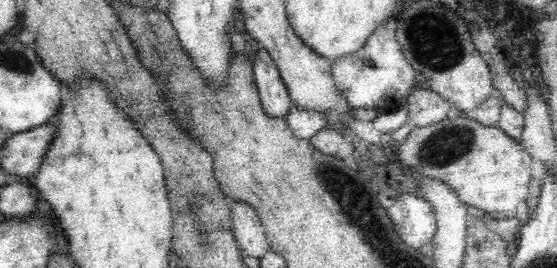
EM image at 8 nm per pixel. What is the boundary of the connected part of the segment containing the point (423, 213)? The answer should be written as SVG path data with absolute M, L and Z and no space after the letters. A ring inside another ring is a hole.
M419 190L398 194L387 209L400 237L408 245L419 248L432 241L437 229L435 212Z

